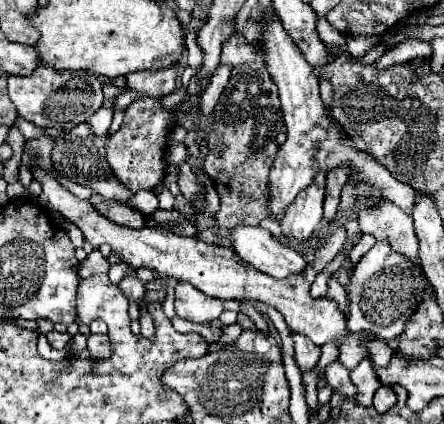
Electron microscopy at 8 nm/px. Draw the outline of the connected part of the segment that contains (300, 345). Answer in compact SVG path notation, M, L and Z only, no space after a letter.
M293 333L291 337L293 337L293 343L295 343L293 349L295 349L295 361L297 361L299 369L301 371L311 371L321 357L321 347L313 345L313 341L305 339L305 335Z

